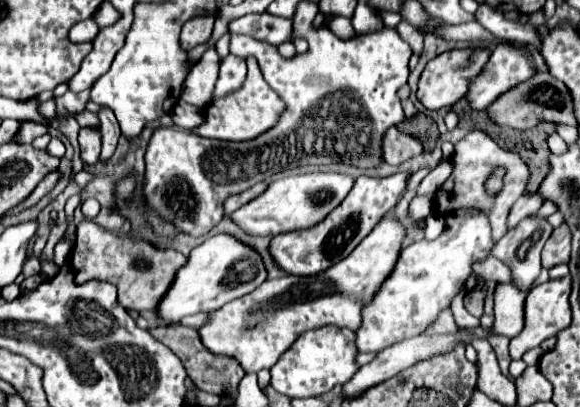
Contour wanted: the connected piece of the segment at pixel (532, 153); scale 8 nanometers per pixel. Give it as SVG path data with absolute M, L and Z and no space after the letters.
M545 121L539 123L535 129L529 131L513 131L497 125L487 127L487 135L491 135L503 149L515 151L521 159L525 159L527 167L531 169L529 183L525 191L537 191L541 179L547 175L549 169L549 147L547 147L547 133L555 131L555 125Z

